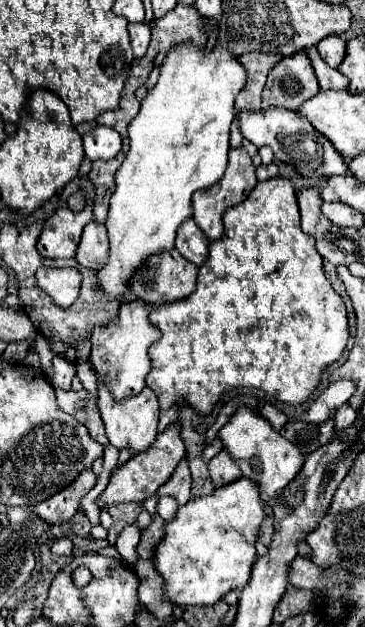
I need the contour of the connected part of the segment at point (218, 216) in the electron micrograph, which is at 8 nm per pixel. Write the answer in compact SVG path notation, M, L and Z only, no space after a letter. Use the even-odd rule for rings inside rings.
M242 147L230 149L230 153L228 153L228 169L226 169L224 177L222 177L216 185L212 185L212 187L208 187L208 189L204 189L204 191L196 191L196 193L192 195L194 221L196 221L196 225L206 233L206 237L208 237L210 241L220 239L222 233L224 233L224 225L222 225L222 215L224 215L224 211L226 211L228 207L232 207L232 205L238 205L240 201L244 201L244 199L248 197L248 193L254 189L254 185L258 183L254 171L256 171L256 167L252 165L250 155L248 155Z

